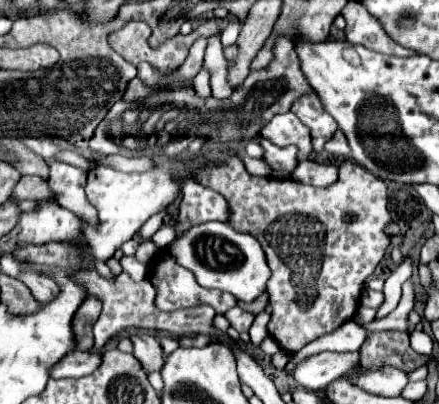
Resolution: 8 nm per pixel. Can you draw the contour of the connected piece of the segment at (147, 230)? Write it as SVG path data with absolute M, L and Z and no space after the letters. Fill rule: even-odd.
M164 208L164 210L156 212L154 216L150 216L150 218L148 218L148 222L140 228L140 236L142 236L142 238L150 238L150 236L152 236L160 226L162 226L162 220L164 220L164 216L166 216L166 214L168 214L168 210Z

